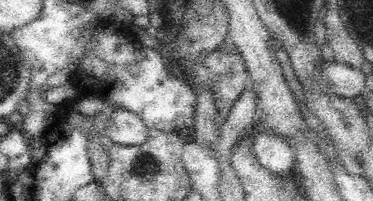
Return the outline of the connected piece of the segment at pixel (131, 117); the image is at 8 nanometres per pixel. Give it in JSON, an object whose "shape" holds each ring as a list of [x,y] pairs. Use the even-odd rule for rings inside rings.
{"shape":[[[115,107],[110,113],[103,133],[113,143],[138,146],[145,143],[148,131],[144,121],[136,113]]]}

